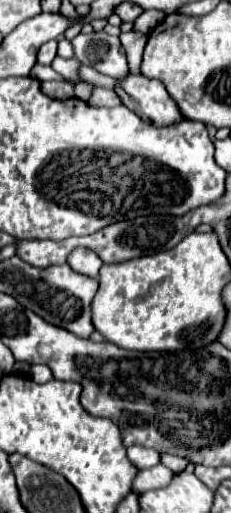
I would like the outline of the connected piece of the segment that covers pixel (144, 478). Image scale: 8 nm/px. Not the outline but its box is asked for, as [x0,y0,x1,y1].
[132,464,174,494]

